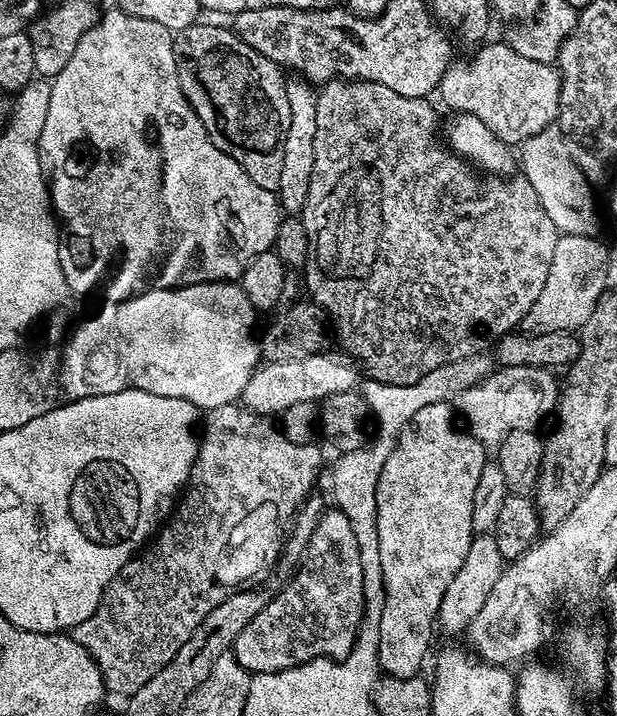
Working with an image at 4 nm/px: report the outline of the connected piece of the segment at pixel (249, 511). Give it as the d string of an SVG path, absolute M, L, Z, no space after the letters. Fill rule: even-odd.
M239 403L209 408L205 416L208 417L205 420L203 417L202 420L202 435L199 437L200 449L194 458L194 466L188 475L188 483L171 513L170 522L165 523L155 533L154 539L151 541L152 549L150 549L151 544L147 549L148 556L137 554L128 560L126 566L122 566L120 573L108 583L104 597L100 599L98 610L94 610L94 614L90 614L90 618L86 618L86 622L71 629L70 634L74 638L74 642L82 645L90 654L90 658L94 658L104 679L104 687L111 695L113 692L116 696L127 698L133 696L138 690L142 690L142 686L146 686L146 682L150 682L150 678L154 678L154 674L158 674L158 670L162 670L162 666L166 666L166 662L170 662L170 658L174 658L174 654L178 654L178 650L182 650L182 642L186 642L186 638L190 638L190 634L194 634L194 630L202 622L202 618L206 618L206 614L210 614L210 610L214 606L221 604L241 586L248 586L253 582L264 582L268 572L270 576L280 558L286 539L286 529L289 527L292 517L296 515L301 504L315 489L312 487L315 486L316 475L320 472L320 452L316 449L315 443L295 444L290 442L274 423L273 417L254 414Z

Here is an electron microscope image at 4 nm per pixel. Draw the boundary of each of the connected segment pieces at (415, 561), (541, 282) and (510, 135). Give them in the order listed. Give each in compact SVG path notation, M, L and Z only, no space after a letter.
M448 402L422 406L422 410L418 410L418 414L410 418L410 422L406 422L394 450L390 450L390 458L386 458L386 466L382 466L382 474L378 474L378 547L384 579L378 658L381 673L394 678L421 675L420 667L423 666L424 659L428 656L428 647L432 644L432 628L434 632L442 598L446 595L450 581L462 567L474 535L474 489L478 486L478 474L482 474L482 466L486 463L486 448L463 427L457 424L456 428L452 416L454 417L454 408Z
M338 79L323 85L316 98L318 134L314 134L314 174L310 174L310 194L306 194L306 206L302 213L306 238L308 239L308 261L302 266L304 284L308 287L309 292L307 295L312 303L319 306L324 311L324 315L328 317L335 339L336 336L340 339L341 345L339 344L339 347L351 356L371 379L394 386L410 386L414 382L418 382L418 378L426 378L426 374L438 370L438 366L446 366L450 362L458 362L459 360L470 360L474 356L481 355L485 350L491 349L500 339L500 336L515 333L523 325L525 314L531 310L534 302L538 302L538 294L542 294L542 286L546 286L546 274L550 274L550 262L554 259L554 246L562 234L556 229L554 222L550 222L546 210L542 210L542 202L538 202L538 194L534 194L534 186L530 186L530 182L525 176L512 174L505 178L500 174L485 174L469 164L467 160L457 156L441 141L440 145L436 141L436 112L428 103L429 101L424 98L406 98L402 94L394 94L394 90L390 90L390 86L382 86L378 82L370 82L369 80Z
M485 42L473 52L476 53L469 60L464 60L461 64L449 64L438 89L441 102L446 107L453 108L453 113L478 118L478 122L485 124L500 141L509 146L519 146L534 134L557 123L560 114L559 67L540 58L522 58L522 54L515 52L506 42Z

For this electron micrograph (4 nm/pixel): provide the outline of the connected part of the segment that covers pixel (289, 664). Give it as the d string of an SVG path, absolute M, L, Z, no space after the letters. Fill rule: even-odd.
M326 510L320 515L300 567L283 587L269 599L262 614L238 634L236 661L249 674L259 674L281 672L311 660L343 660L348 656L364 617L364 590L358 543L346 514Z

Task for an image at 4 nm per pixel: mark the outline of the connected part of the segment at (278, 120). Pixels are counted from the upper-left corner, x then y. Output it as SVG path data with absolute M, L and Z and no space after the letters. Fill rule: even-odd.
M197 22L186 26L181 32L175 33L172 41L182 94L186 98L186 102L190 102L194 114L198 114L202 126L206 126L206 134L210 138L210 142L214 142L214 146L218 146L218 150L222 150L222 154L230 154L230 158L234 158L234 162L238 162L238 166L242 166L242 170L246 170L246 174L250 174L250 178L254 178L254 182L258 182L258 186L262 186L262 190L276 193L278 181L282 175L282 150L286 150L286 129L290 126L290 102L286 102L285 73L274 62L270 62L270 58L258 54L258 50L254 50L254 46L246 46L246 42L242 42L242 38L237 36L231 27L219 28L216 24L204 23Z

